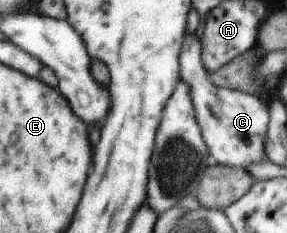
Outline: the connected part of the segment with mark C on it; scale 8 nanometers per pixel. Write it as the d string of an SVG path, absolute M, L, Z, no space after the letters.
M185 36L185 48L181 48L181 76L190 86L194 115L213 163L245 169L248 164L267 159L264 156L266 101L235 89L216 87L200 61L200 42L196 37Z

